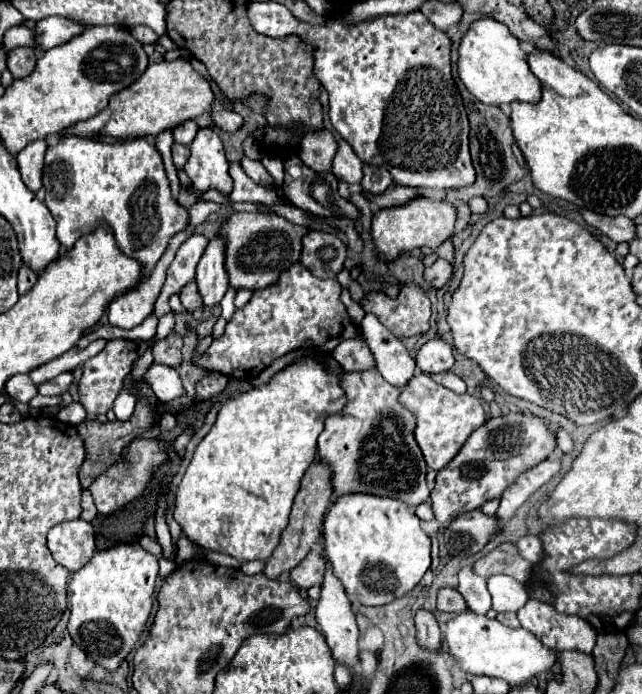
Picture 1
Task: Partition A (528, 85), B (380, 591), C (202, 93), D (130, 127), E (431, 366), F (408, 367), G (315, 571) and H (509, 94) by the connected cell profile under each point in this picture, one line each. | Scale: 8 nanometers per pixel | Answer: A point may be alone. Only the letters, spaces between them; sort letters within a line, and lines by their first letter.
A H
B
C D
E
F
G

